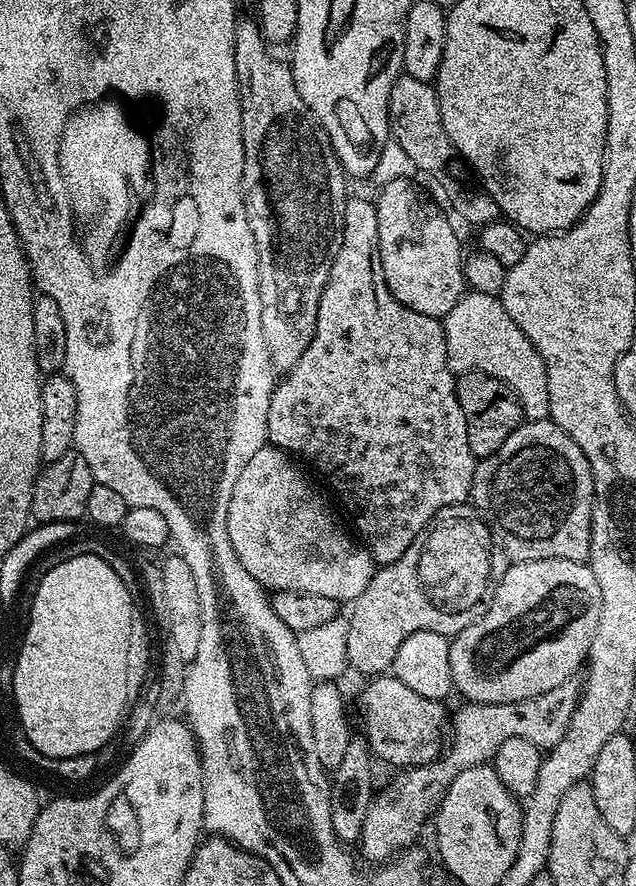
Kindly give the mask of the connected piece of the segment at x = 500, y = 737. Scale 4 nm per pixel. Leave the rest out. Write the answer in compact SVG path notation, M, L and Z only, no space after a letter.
M570 679L562 682L562 686L554 686L554 690L546 690L546 694L538 694L538 698L526 698L522 702L461 703L461 708L451 713L446 747L440 755L428 764L397 771L397 776L373 795L370 808L366 810L366 822L362 822L359 855L380 866L411 849L424 823L433 819L446 790L450 790L450 782L454 782L462 770L470 770L475 764L488 764L506 738L526 738L526 742L534 742L534 746L542 750L550 750L562 742L562 734L566 734L566 726L570 726L580 693L577 681Z

